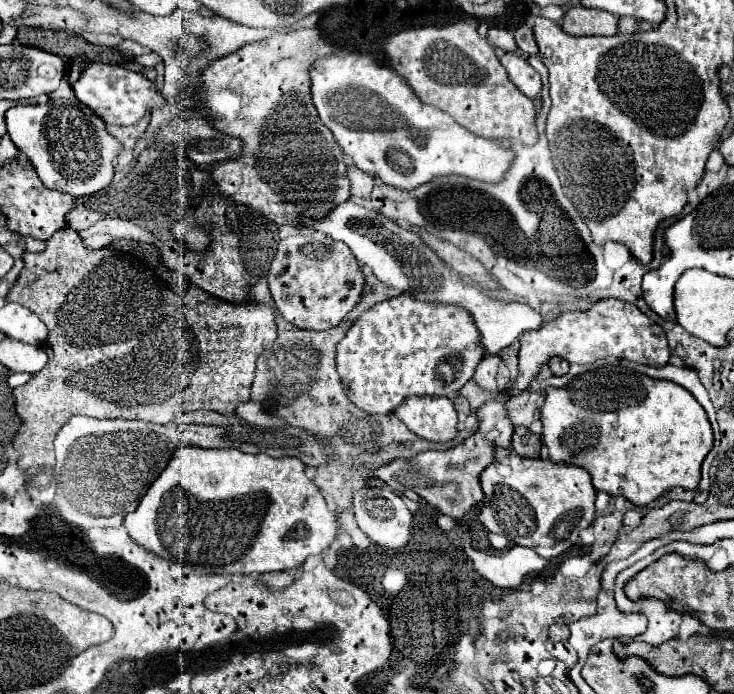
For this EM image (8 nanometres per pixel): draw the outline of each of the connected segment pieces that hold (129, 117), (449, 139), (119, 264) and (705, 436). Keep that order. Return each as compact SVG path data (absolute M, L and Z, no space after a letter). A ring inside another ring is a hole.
M88 62L82 70L80 78L72 84L72 90L76 98L92 108L108 126L134 126L138 124L144 114L152 112L154 108L162 108L166 104L166 98L160 94L160 90L144 78L138 72L132 72L118 64L100 64L100 62Z
M354 52L354 54L348 54L348 56L344 56L344 58L340 58L340 56L326 56L326 58L320 58L320 60L310 68L310 84L312 84L312 86L310 86L310 88L312 88L312 102L314 102L314 106L318 108L318 116L320 116L322 124L326 124L326 128L330 128L330 132L334 134L334 138L336 138L338 146L342 148L342 152L344 152L348 158L352 158L352 162L354 162L356 168L360 168L360 170L364 170L364 172L368 172L368 174L380 176L382 182L392 184L392 186L396 186L396 188L412 190L412 188L416 188L416 186L420 186L420 184L424 184L424 182L436 178L436 176L448 176L448 174L460 174L460 176L484 180L484 182L498 182L498 180L502 180L504 172L508 170L508 166L510 166L510 162L512 162L512 152L510 152L508 148L504 148L504 144L500 144L500 142L496 142L496 140L480 138L480 136L468 132L466 128L462 128L456 120L452 120L452 116L440 112L440 110L436 110L436 108L432 108L432 106L428 106L428 104L422 104L422 102L414 96L414 92L408 88L408 84L406 84L392 68L380 66L370 54L356 54L356 52Z
M62 228L58 230L48 242L46 242L46 250L32 254L26 252L24 254L24 268L22 268L22 276L18 276L18 282L12 284L8 296L8 302L18 302L22 306L26 306L28 310L32 310L48 328L48 336L46 336L46 348L50 350L50 360L44 366L44 370L36 376L32 376L30 382L26 382L24 386L14 388L14 398L16 398L16 412L22 418L22 426L18 430L18 434L12 438L12 446L14 450L20 454L18 456L18 466L22 470L30 468L30 466L54 466L54 448L52 448L52 440L58 434L58 430L76 414L84 414L84 416L92 416L92 418L126 418L126 420L144 420L144 422L154 422L154 424L168 424L176 414L186 412L186 410L214 410L220 412L224 416L232 416L236 414L238 404L250 400L250 386L254 380L254 362L256 358L262 354L262 346L274 342L276 338L276 320L274 320L274 310L264 304L264 302L256 302L256 300L248 300L248 302L240 302L240 304L232 304L226 300L218 300L212 294L190 286L184 294L174 292L164 280L160 280L146 262L142 262L140 258L126 254L122 250L114 250L114 248L100 248L100 250L90 250L86 248L84 240L80 238L80 234L72 228Z
M620 366L588 370L574 376L564 388L568 388L568 392L546 388L546 402L540 410L544 426L542 442L548 446L552 462L568 462L588 470L598 492L624 496L636 506L654 502L674 486L696 490L700 482L700 464L710 452L714 438L704 408L692 400L692 394L686 388L668 380L654 380L632 370L622 370Z

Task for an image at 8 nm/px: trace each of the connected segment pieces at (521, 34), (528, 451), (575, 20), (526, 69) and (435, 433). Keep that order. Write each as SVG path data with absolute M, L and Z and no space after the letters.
M524 24L516 30L516 44L518 44L520 50L524 50L528 54L538 52L538 44L536 44L536 38L534 38L534 32L532 32L530 24Z
M514 426L514 434L512 434L512 450L518 452L520 456L526 456L526 458L538 458L538 452L540 452L540 436L530 432L528 428L524 426Z
M574 6L566 10L562 30L572 36L614 36L618 32L618 18L610 12Z
M506 52L500 58L502 66L508 70L510 80L528 96L528 98L536 98L542 82L540 82L540 74L528 64L526 58L522 58L518 52Z
M410 396L394 414L420 438L448 442L456 436L458 414L450 398L444 396Z

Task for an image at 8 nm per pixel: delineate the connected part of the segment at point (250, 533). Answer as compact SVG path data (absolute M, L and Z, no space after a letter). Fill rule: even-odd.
M180 446L176 450L174 458L168 462L168 466L158 476L158 480L150 486L146 496L140 500L138 508L126 514L124 526L128 528L128 534L136 544L154 552L160 558L184 562L184 564L196 564L196 566L210 566L214 570L222 570L222 574L266 574L266 572L296 568L304 564L308 556L320 554L322 550L326 550L338 532L338 522L334 514L330 514L324 496L314 486L314 482L306 476L306 466L298 458L272 458L266 454L244 454L240 450L204 450L204 448L190 448L190 446Z

